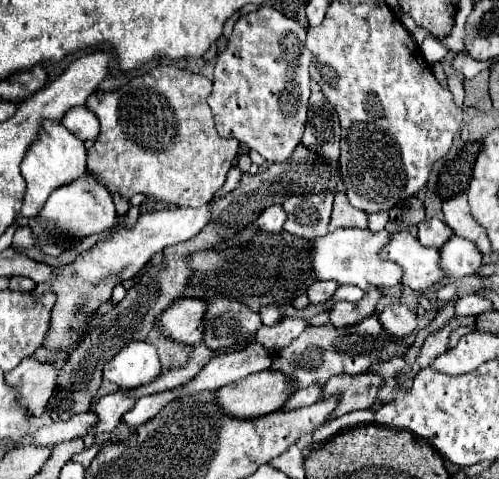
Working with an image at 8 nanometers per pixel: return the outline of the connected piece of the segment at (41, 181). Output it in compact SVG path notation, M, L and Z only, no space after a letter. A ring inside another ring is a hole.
M45 121L43 129L39 131L39 139L31 149L27 151L23 163L21 163L21 175L27 181L27 193L23 199L23 207L18 217L35 218L43 209L47 197L51 191L69 185L69 181L75 181L77 177L87 175L87 149L81 139L77 139L73 133L69 133L63 125Z

